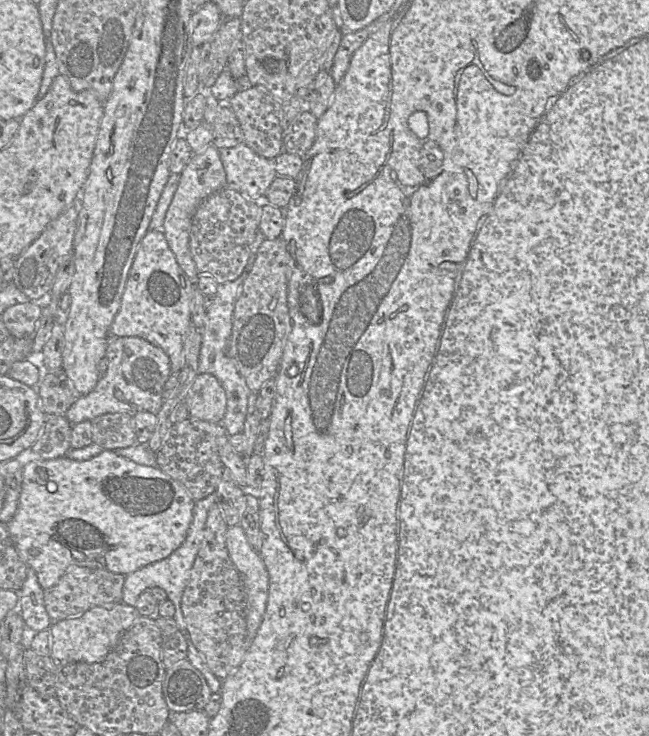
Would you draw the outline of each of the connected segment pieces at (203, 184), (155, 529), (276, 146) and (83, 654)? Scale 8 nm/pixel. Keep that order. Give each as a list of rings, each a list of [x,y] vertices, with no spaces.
[[[210,144],[202,153],[193,154],[179,175],[178,187],[167,210],[162,231],[179,266],[189,279],[195,281],[199,275],[190,252],[191,221],[196,208],[203,200],[227,186],[219,150]]]
[[[103,449],[101,453],[85,461],[72,460],[66,456],[50,460],[24,459],[22,488],[17,511],[6,527],[19,557],[27,566],[34,569],[40,586],[46,590],[54,586],[71,565],[103,569],[126,576],[148,564],[167,558],[184,542],[187,536],[193,519],[194,502],[181,483],[169,477],[157,466],[137,464],[119,456],[114,450]]]
[[[248,86],[242,88],[228,101],[228,106],[236,115],[243,133],[244,144],[256,154],[274,160],[283,152],[284,131],[281,127],[281,105],[272,94],[263,87]]]
[[[118,603],[111,606],[96,606],[81,615],[52,622],[50,626],[52,649],[49,656],[56,669],[73,662],[100,662],[117,645],[122,635],[139,616],[141,615],[135,606]]]

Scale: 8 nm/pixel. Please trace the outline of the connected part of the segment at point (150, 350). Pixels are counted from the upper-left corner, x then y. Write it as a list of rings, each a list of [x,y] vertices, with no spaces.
[[[109,336],[106,358],[107,370],[91,392],[79,396],[71,405],[65,414],[67,420],[74,425],[107,413],[135,415],[145,411],[157,414],[164,401],[164,384],[171,375],[170,360],[163,350],[139,337]]]

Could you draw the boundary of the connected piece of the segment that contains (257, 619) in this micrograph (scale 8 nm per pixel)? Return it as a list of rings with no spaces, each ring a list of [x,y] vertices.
[[[239,524],[228,528],[225,542],[229,556],[241,575],[246,596],[246,624],[252,641],[267,607],[268,572],[260,553],[250,546]]]

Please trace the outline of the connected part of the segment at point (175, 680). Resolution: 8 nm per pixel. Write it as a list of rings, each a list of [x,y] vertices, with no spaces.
[[[187,659],[166,669],[162,692],[171,713],[201,711],[212,694],[204,676]]]

